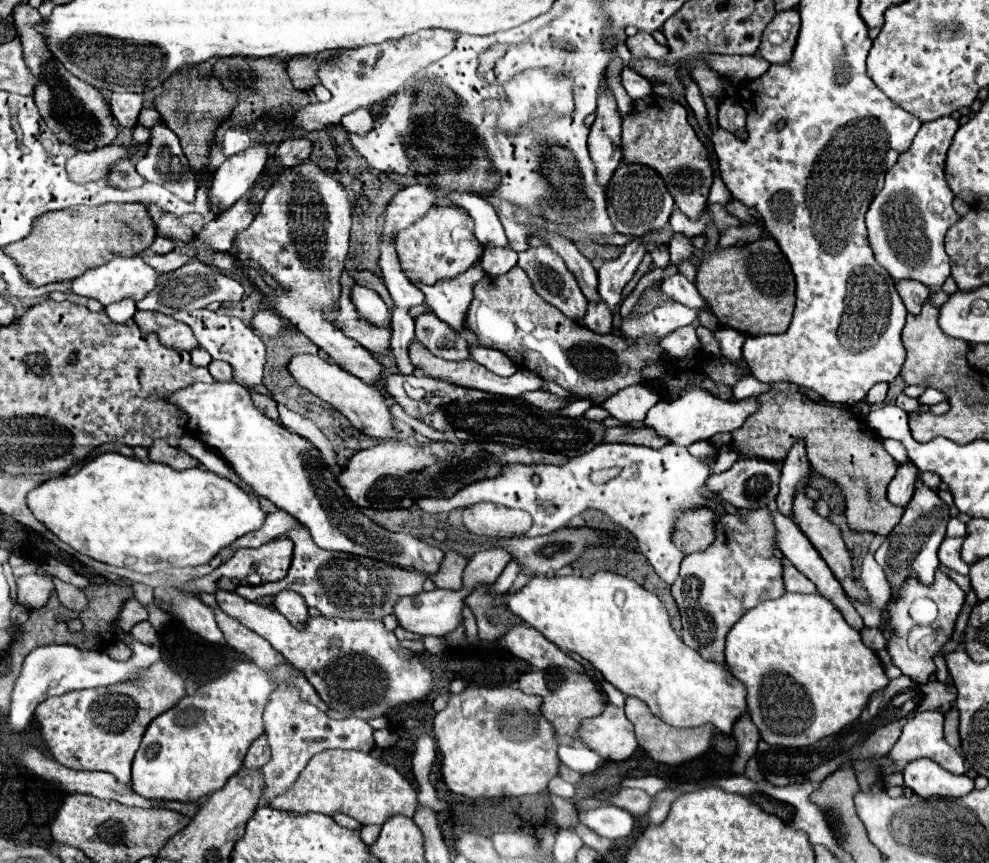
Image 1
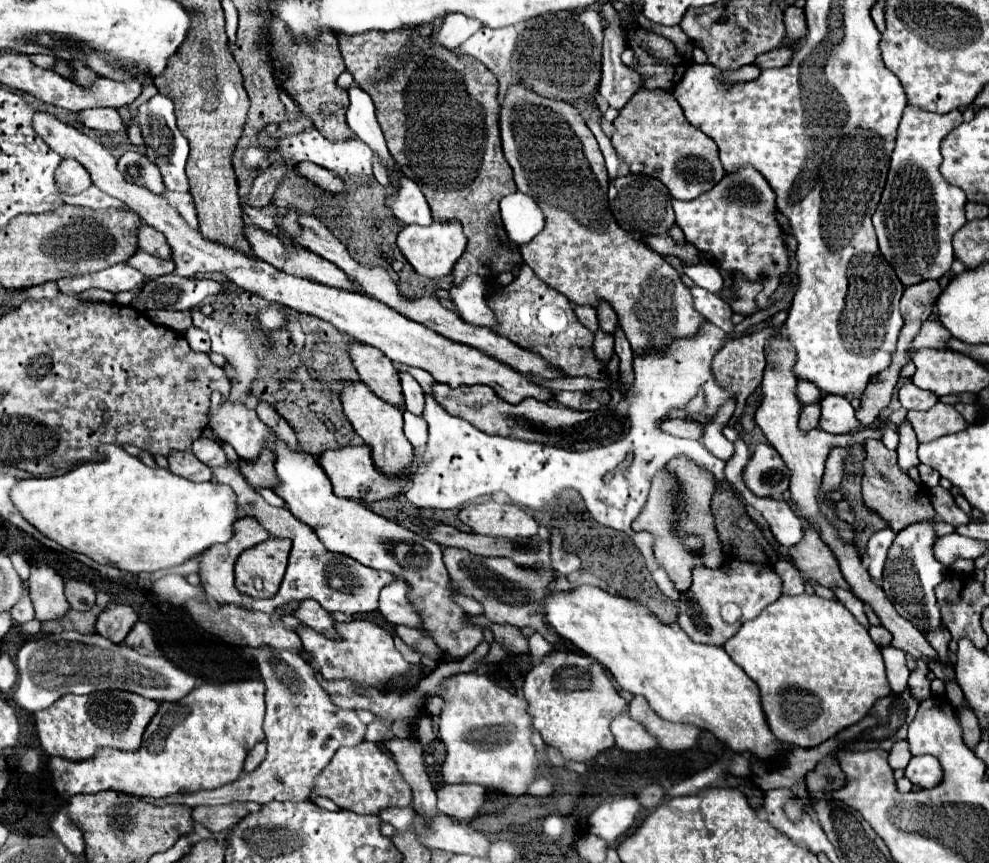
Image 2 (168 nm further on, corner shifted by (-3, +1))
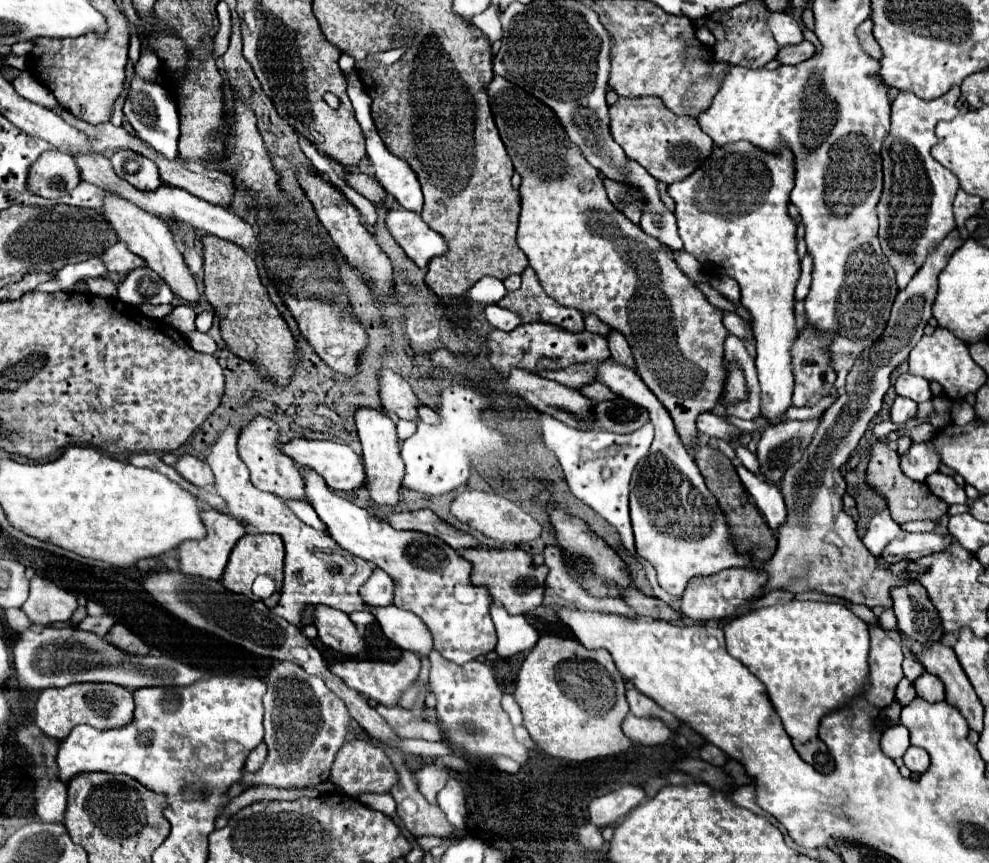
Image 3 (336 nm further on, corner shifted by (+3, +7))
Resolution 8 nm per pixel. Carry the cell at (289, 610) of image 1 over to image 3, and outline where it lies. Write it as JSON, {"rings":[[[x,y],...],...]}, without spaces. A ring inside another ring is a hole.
{"rings":[[[319,604],[319,608],[315,608],[313,612],[313,624],[325,646],[349,656],[357,656],[363,652],[365,642],[345,612],[323,608]]]}

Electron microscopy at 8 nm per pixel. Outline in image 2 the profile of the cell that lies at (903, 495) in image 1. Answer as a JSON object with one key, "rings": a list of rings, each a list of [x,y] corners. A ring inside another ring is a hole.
{"rings":[[[907,420],[901,422],[901,426],[897,428],[899,432],[899,446],[897,446],[897,454],[899,454],[899,466],[903,470],[909,470],[911,466],[919,466],[919,458],[917,458],[917,436],[913,434],[913,428]]]}

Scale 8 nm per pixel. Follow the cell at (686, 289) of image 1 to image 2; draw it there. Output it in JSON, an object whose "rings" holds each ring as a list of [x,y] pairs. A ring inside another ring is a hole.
{"rings":[[[699,286],[691,288],[691,294],[693,294],[693,300],[695,300],[695,308],[715,326],[723,328],[727,334],[733,334],[733,328],[735,324],[731,322],[731,316],[733,316],[733,310],[731,306],[719,296],[719,294],[713,294],[713,292],[707,292]]]}

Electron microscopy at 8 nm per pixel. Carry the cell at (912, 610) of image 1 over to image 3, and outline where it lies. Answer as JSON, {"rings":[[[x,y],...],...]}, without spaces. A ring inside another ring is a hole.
{"rings":[[[903,678],[903,680],[899,682],[899,686],[897,686],[897,694],[895,694],[895,698],[905,706],[905,704],[909,704],[915,696],[917,696],[917,692],[915,692],[913,682],[907,680],[907,678]]]}

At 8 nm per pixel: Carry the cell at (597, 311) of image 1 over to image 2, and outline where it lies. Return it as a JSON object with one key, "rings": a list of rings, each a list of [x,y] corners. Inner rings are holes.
{"rings":[[[599,330],[595,334],[595,342],[593,342],[593,352],[595,352],[595,358],[603,364],[607,364],[613,356],[613,336],[611,334],[605,334],[603,330]]]}

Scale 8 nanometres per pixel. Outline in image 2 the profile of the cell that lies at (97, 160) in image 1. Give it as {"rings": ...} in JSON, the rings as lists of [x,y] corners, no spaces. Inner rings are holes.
{"rings":[[[65,158],[55,170],[55,182],[63,194],[79,194],[91,186],[91,176],[75,158]]]}

